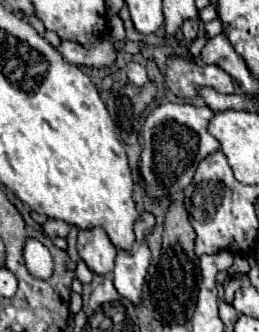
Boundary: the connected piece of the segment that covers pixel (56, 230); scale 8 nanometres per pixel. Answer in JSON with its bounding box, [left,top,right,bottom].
[43,220,71,240]

